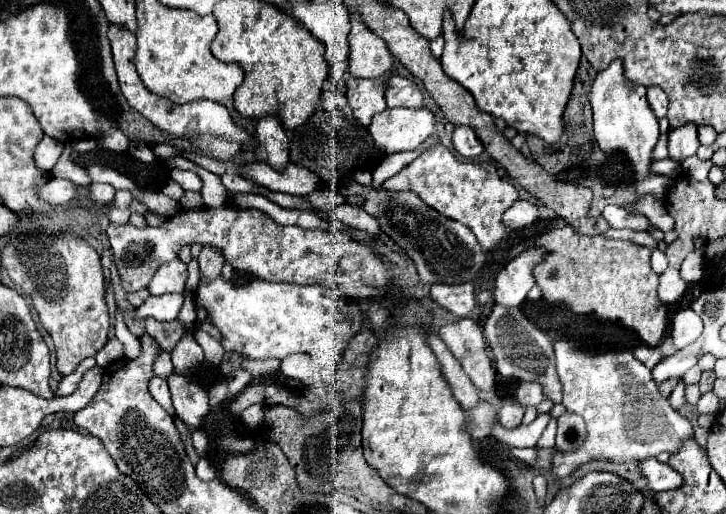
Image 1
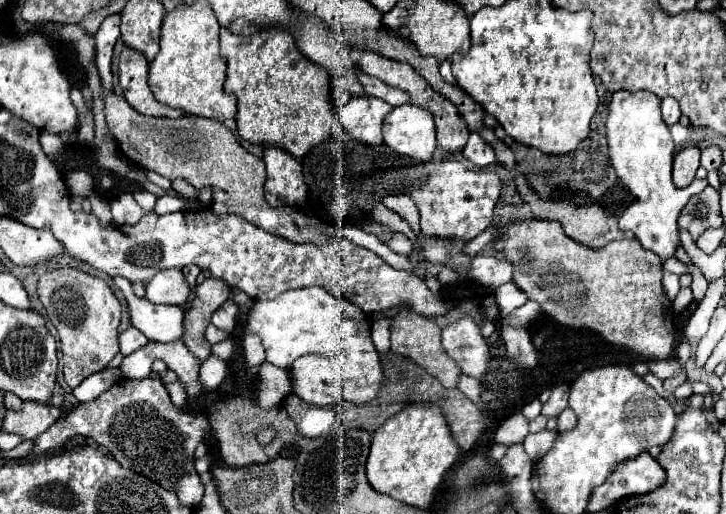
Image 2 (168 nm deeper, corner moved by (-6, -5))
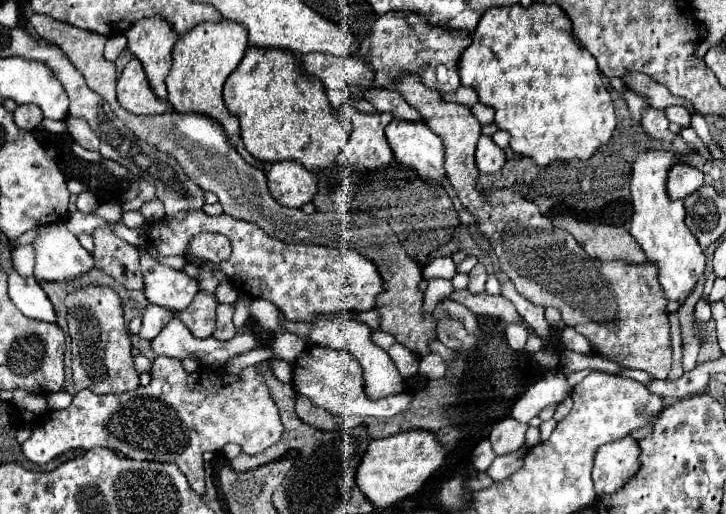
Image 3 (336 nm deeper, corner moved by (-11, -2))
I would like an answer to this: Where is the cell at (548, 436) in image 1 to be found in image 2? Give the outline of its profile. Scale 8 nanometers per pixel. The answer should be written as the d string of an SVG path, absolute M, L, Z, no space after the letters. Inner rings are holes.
M541 430L541 432L529 434L525 438L525 442L523 442L523 448L525 448L529 458L539 460L539 458L543 458L551 450L555 440L557 440L557 430L553 430L553 432L551 430Z

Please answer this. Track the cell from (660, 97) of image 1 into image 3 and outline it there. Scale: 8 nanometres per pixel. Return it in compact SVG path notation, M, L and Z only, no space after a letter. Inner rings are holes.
M674 105L666 109L666 115L670 121L682 125L682 127L690 127L690 111L684 105Z

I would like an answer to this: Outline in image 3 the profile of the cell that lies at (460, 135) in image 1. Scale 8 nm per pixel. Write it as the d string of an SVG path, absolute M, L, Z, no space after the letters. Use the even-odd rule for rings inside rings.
M480 137L478 147L476 147L476 165L482 173L496 173L502 169L506 161L504 149L500 149L492 137Z

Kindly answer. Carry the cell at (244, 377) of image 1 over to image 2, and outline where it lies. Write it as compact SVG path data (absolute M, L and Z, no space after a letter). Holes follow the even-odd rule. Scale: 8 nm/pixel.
M247 334L243 340L243 350L245 350L245 364L249 370L257 368L261 362L265 362L265 352L257 336Z

